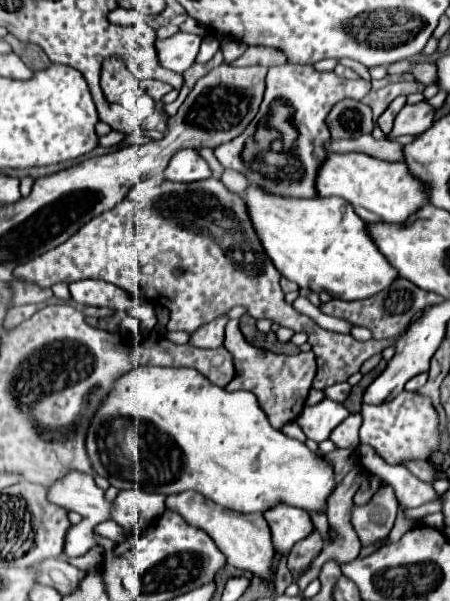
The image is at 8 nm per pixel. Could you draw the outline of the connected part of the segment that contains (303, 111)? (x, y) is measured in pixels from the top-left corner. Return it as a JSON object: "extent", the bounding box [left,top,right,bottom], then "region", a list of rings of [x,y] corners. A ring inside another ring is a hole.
{"extent":[215,64,371,198],"region":[[[283,64],[283,66],[273,66],[269,68],[267,72],[267,90],[264,92],[263,100],[260,105],[259,111],[255,118],[251,121],[251,126],[243,132],[243,136],[249,140],[255,130],[257,130],[257,124],[259,120],[269,112],[269,106],[273,100],[285,100],[289,106],[293,106],[293,116],[291,116],[291,124],[299,130],[299,138],[295,142],[299,142],[295,148],[299,148],[299,160],[301,160],[301,168],[299,172],[295,170],[295,174],[281,174],[283,178],[279,176],[271,176],[267,170],[263,168],[257,168],[255,164],[249,164],[249,158],[245,158],[245,146],[247,146],[247,140],[241,140],[241,136],[237,136],[235,140],[227,142],[227,144],[221,144],[219,148],[215,148],[215,156],[217,160],[225,166],[225,168],[231,168],[231,170],[237,170],[241,172],[247,180],[251,180],[255,186],[261,186],[261,190],[269,192],[269,194],[275,194],[275,196],[285,196],[285,198],[317,198],[317,186],[315,186],[315,180],[317,180],[317,172],[321,168],[321,164],[325,162],[325,156],[329,154],[327,152],[327,144],[331,142],[331,132],[327,128],[327,114],[329,110],[333,108],[333,104],[337,100],[343,100],[343,98],[353,98],[353,100],[361,100],[367,92],[371,90],[371,82],[367,80],[347,80],[347,78],[341,78],[337,76],[335,72],[317,72],[313,66],[309,64]]]}

